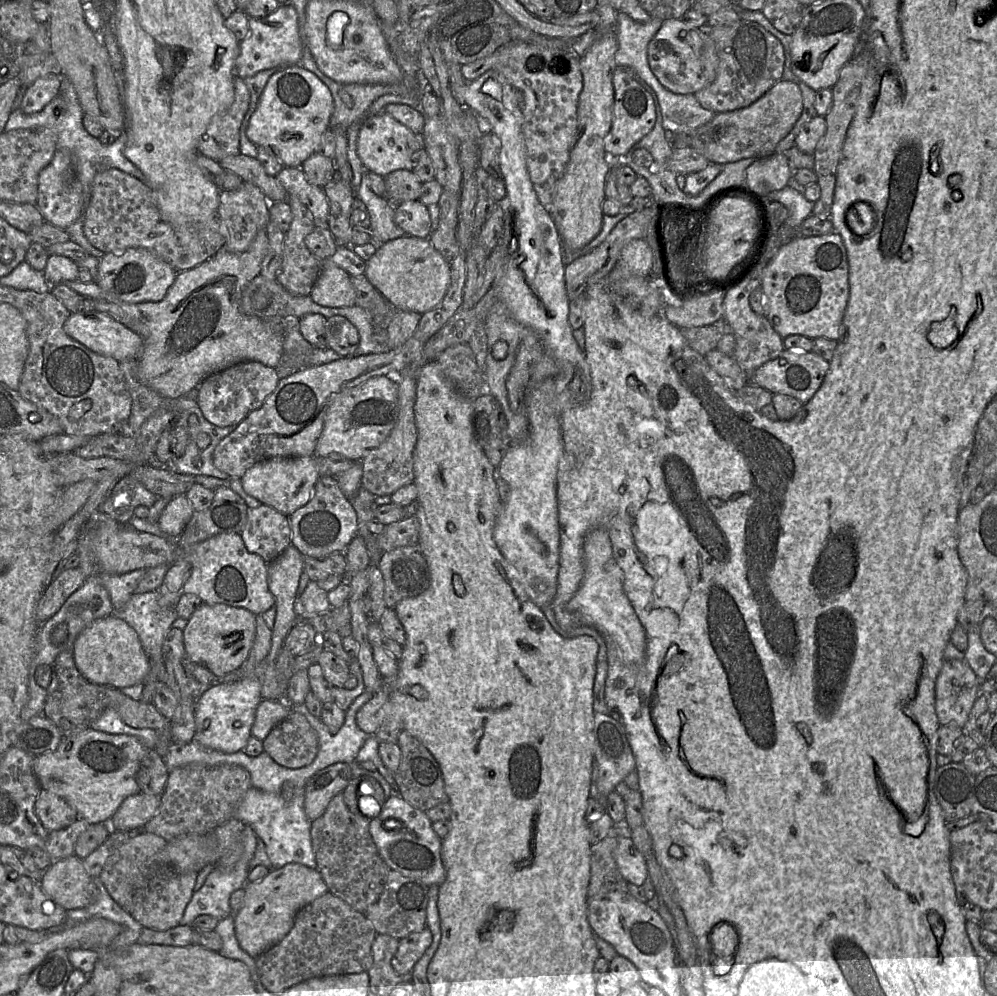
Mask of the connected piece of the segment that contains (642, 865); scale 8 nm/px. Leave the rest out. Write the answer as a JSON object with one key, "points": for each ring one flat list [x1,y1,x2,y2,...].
{"points":[[620,833,617,837,614,857,618,870,628,883,643,885,648,877,645,856,636,848,629,833]]}

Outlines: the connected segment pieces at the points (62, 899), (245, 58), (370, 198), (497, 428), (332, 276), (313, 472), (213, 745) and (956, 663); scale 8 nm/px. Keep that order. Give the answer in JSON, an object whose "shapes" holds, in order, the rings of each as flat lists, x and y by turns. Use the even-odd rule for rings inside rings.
{"shapes":[[[75,855,53,861,43,872,39,885,50,900,67,911,90,906,99,896,83,860]],[[284,3,267,17,249,17,249,35,240,42,235,61,235,74,242,79,280,65,295,65,302,58,303,40,298,25,298,14,291,3]],[[364,165,361,184,354,194,363,201,368,210,370,216,369,233,373,242,383,244,406,235,394,222,394,206,396,204,390,203,384,197,377,196,372,191]],[[486,393,474,401,472,434,490,463,496,468,511,446,508,423,499,401]],[[332,262,322,263,310,297,324,307,341,308,354,305,355,290,351,283,351,275]],[[314,456,273,457,249,468,240,478,247,494,261,504,272,507,286,516,309,502,320,478]],[[241,678,209,687,196,700,194,740,205,748,224,753,243,751,252,736,251,729,261,701,261,684,256,678]],[[965,659,944,660,935,687,935,710,941,725,962,728,966,724,981,682]]]}

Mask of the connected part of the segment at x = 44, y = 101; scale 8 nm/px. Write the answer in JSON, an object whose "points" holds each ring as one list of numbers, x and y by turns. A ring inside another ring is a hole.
{"points":[[48,75,37,78,25,91,20,109,25,114,40,112,60,91,62,75]]}

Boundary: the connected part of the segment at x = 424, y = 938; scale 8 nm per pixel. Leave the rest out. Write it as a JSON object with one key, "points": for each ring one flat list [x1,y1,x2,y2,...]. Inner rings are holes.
{"points":[[427,926,420,932,411,933,399,940,396,953,392,957,391,965,400,975,412,973,416,963,432,943,432,934]]}

